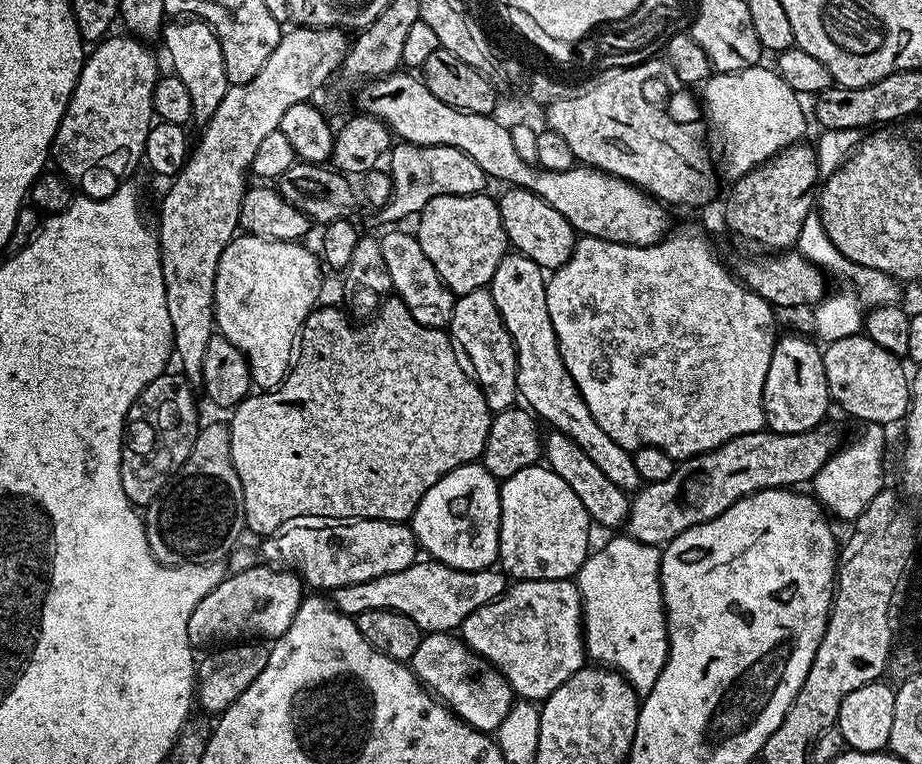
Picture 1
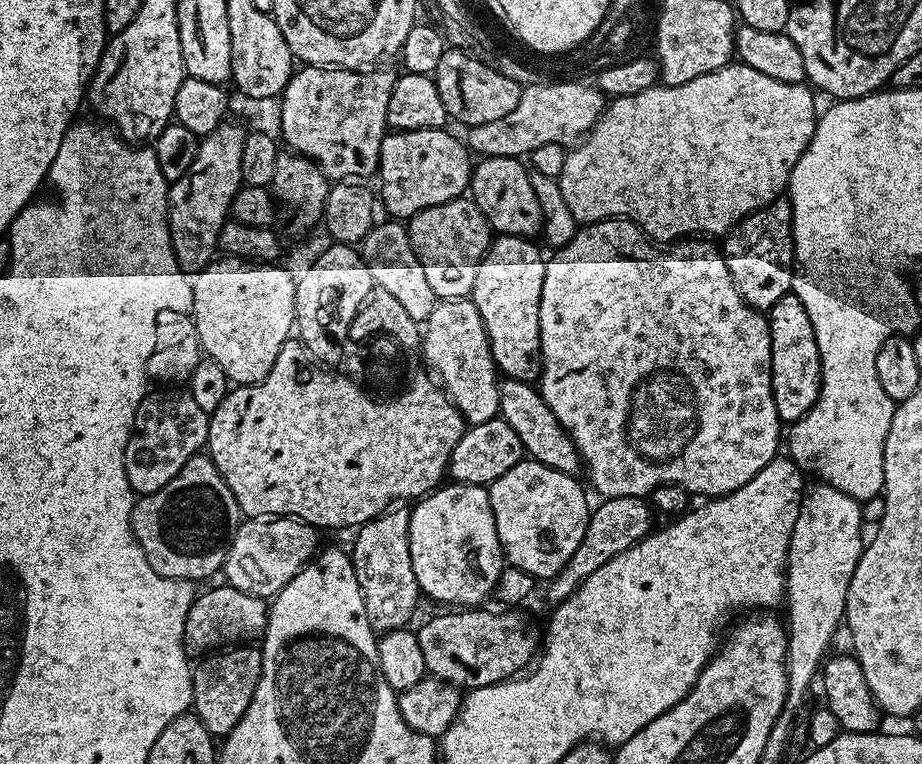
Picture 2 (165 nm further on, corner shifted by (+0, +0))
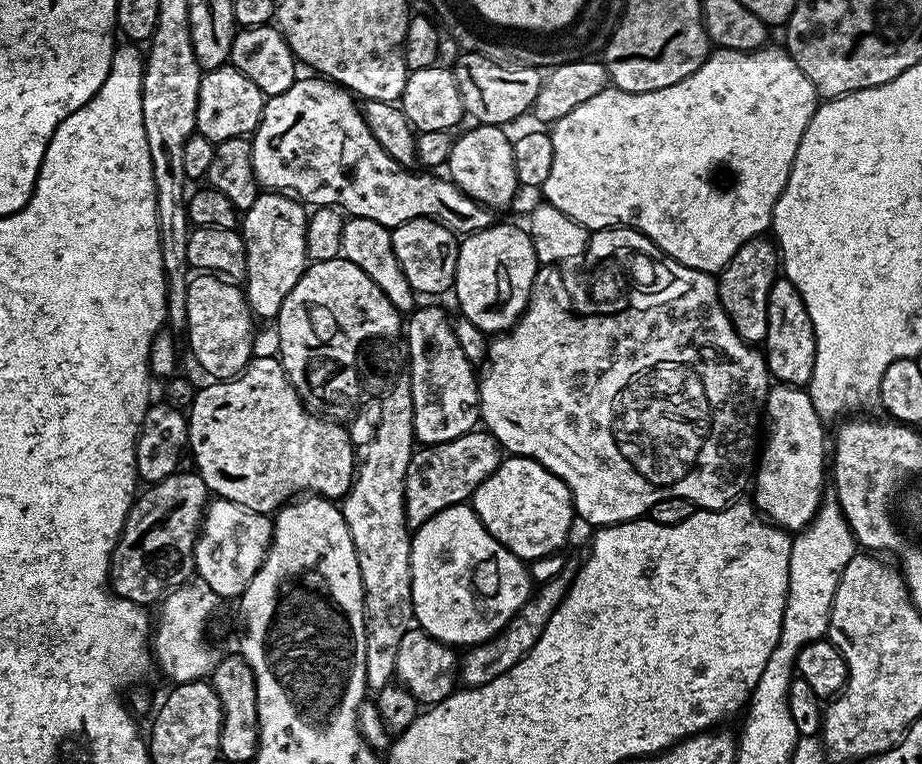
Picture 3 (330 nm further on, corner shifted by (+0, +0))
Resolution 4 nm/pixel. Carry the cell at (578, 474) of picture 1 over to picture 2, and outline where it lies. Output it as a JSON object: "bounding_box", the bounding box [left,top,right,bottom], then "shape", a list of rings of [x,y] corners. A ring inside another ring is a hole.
{"bounding_box":[498,379,581,474],"shape":[[[501,379],[498,386],[499,419],[505,420],[518,434],[518,442],[522,442],[525,453],[539,464],[550,466],[559,472],[576,474],[581,471],[580,452],[574,442],[568,437],[568,432],[554,418],[554,412],[546,406],[539,387],[527,380]]]}

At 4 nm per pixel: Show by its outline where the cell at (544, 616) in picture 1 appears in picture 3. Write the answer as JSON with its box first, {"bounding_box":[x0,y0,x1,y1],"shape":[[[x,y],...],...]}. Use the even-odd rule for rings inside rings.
{"bounding_box":[374,626,458,734],"shape":[[[413,626],[406,634],[402,634],[394,676],[397,681],[404,683],[405,689],[399,682],[390,683],[375,693],[374,701],[389,733],[399,734],[406,730],[406,726],[410,726],[410,722],[414,722],[418,711],[416,700],[420,706],[431,706],[452,695],[458,684],[457,649],[451,644],[438,642],[420,631],[419,627]]]}

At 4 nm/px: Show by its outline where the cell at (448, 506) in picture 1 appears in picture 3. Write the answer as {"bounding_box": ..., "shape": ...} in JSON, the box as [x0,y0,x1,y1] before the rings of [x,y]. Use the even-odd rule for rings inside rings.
{"bounding_box":[412,503,533,650],"shape":[[[471,503],[450,506],[415,529],[412,538],[412,615],[420,631],[438,642],[467,650],[474,644],[494,639],[533,594],[529,565],[488,533]]]}

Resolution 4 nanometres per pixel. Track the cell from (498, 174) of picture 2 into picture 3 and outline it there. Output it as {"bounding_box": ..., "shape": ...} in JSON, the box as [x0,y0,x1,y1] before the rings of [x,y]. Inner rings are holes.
{"bounding_box":[446,124,520,210],"shape":[[[476,124],[469,132],[464,132],[459,137],[453,139],[452,148],[448,151],[448,163],[446,165],[447,175],[452,183],[466,193],[470,198],[474,198],[479,204],[484,204],[487,208],[499,210],[508,208],[515,198],[516,192],[520,188],[518,178],[514,174],[514,150],[512,140],[507,136],[505,129],[498,124]]]}

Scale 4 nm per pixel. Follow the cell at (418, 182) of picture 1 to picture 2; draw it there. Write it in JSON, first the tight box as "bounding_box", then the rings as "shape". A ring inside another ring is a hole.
{"bounding_box":[378,127,474,218],"shape":[[[447,127],[427,128],[426,130],[410,130],[409,132],[389,131],[385,135],[384,141],[380,144],[380,166],[378,169],[378,181],[380,180],[380,192],[378,188],[378,200],[384,203],[384,208],[389,212],[392,218],[410,218],[414,214],[418,214],[422,210],[426,210],[430,206],[438,206],[442,202],[450,202],[451,200],[461,199],[469,191],[472,182],[472,169],[474,167],[474,156],[470,151],[467,143],[463,139],[460,140],[456,136],[448,133]]]}

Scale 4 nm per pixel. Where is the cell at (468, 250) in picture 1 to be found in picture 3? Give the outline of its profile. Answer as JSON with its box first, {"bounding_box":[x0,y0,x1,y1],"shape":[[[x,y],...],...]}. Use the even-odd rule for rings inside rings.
{"bounding_box":[391,218,460,298],"shape":[[[414,218],[410,222],[402,222],[402,226],[391,229],[391,233],[398,266],[402,266],[402,274],[406,274],[406,282],[410,282],[413,292],[421,297],[440,298],[436,296],[453,291],[460,249],[457,233],[430,218]]]}

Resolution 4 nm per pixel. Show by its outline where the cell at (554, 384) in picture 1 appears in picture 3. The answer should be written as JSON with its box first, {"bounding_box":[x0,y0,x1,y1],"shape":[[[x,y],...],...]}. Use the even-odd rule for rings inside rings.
{"bounding_box":[454,222,537,334],"shape":[[[496,222],[491,228],[465,235],[460,240],[454,285],[459,315],[474,322],[485,334],[507,332],[526,310],[537,271],[532,238],[523,227]]]}

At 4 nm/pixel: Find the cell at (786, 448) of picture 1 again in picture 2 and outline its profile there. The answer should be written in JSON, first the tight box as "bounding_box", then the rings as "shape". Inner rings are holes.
{"bounding_box":[547,496,653,606],"shape":[[[627,496],[626,498],[604,498],[599,501],[600,505],[591,509],[586,526],[586,534],[582,534],[582,543],[578,550],[574,550],[570,562],[560,573],[547,581],[549,605],[555,606],[567,596],[573,596],[578,586],[598,570],[598,566],[606,566],[610,558],[622,554],[622,550],[632,548],[639,540],[643,540],[649,532],[653,531],[653,509],[647,499],[639,496]]]}

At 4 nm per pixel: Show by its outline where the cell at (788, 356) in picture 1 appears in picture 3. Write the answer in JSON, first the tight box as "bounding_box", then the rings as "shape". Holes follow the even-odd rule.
{"bounding_box":[762,278,816,386],"shape":[[[778,278],[770,286],[768,299],[768,333],[762,345],[764,361],[768,363],[768,374],[773,381],[782,384],[806,386],[814,374],[816,339],[810,314],[802,302],[802,294],[787,278]]]}

